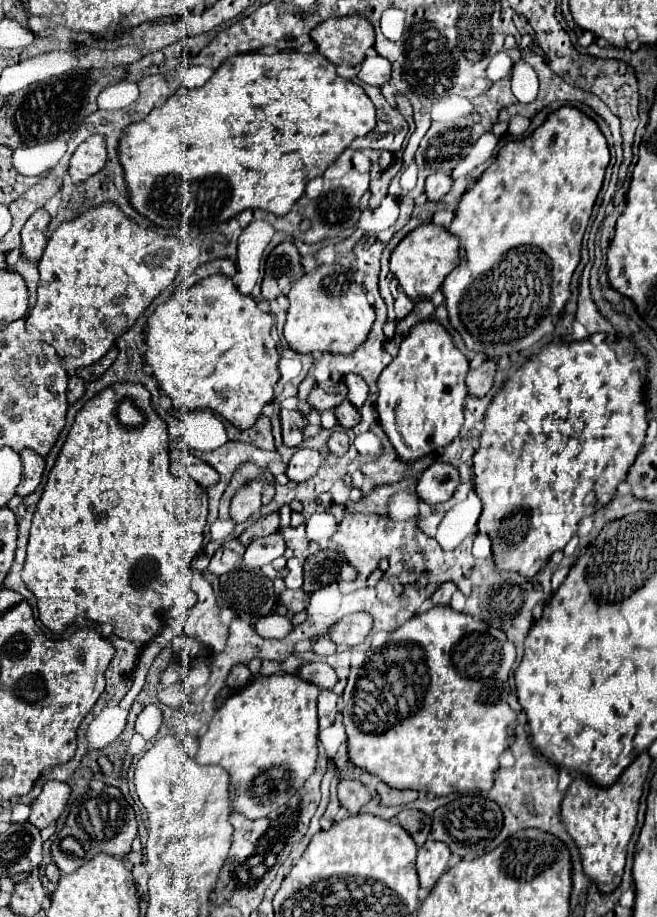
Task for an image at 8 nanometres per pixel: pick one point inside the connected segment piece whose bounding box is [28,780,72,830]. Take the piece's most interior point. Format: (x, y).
(46, 808)

